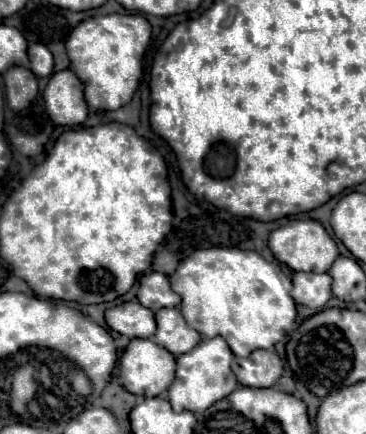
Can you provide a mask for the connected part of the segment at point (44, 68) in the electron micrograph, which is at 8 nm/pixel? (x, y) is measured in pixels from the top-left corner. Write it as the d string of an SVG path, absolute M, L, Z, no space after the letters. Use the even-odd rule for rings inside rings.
M31 44L29 46L29 60L31 60L31 70L35 76L45 78L53 74L53 54L47 50L43 44Z

